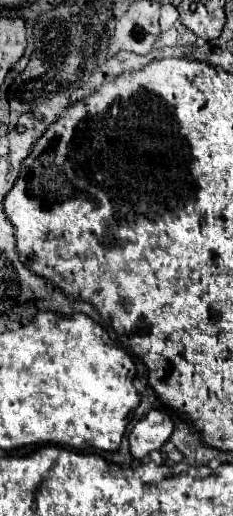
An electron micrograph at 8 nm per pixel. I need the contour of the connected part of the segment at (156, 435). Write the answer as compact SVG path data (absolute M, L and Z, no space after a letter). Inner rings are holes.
M149 411L131 431L129 449L133 459L143 461L151 451L159 451L161 445L173 433L173 421L163 411Z

